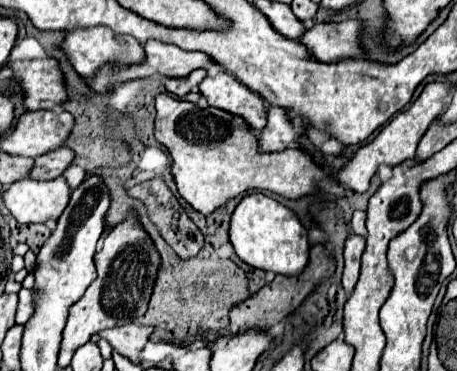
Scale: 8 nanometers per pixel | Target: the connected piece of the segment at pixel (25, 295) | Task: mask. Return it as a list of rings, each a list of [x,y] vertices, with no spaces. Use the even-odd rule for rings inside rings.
[[[31,289],[19,291],[19,311],[17,311],[17,323],[27,323],[27,317],[31,317],[31,307],[35,297],[31,297]]]

